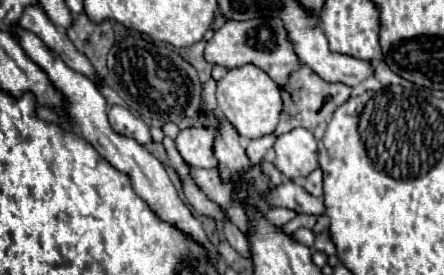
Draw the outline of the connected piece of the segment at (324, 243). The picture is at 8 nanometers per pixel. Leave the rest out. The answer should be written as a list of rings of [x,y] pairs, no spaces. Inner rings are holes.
[[[322,232],[317,235],[314,242],[314,249],[325,253],[326,255],[336,255],[336,247],[331,241],[329,232]]]

